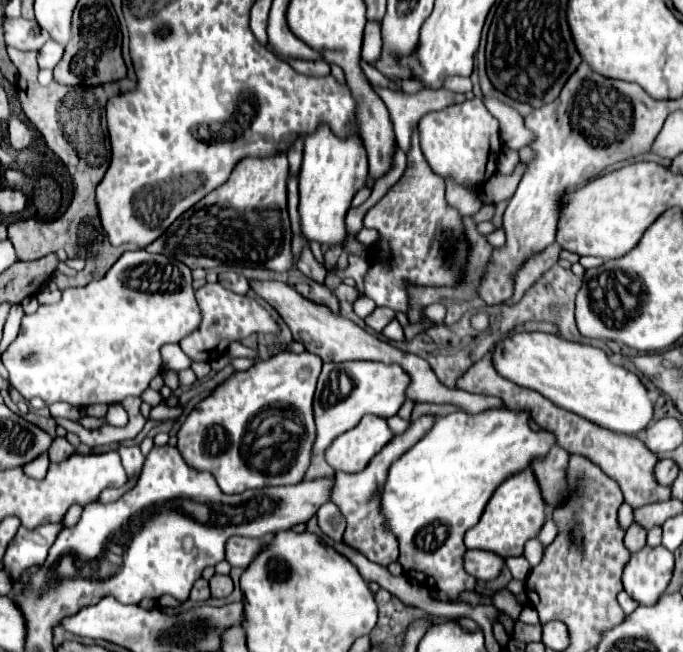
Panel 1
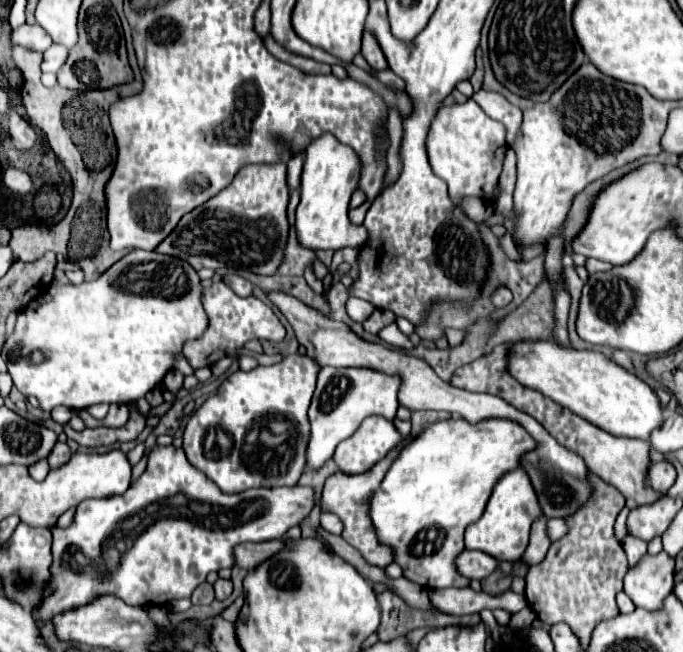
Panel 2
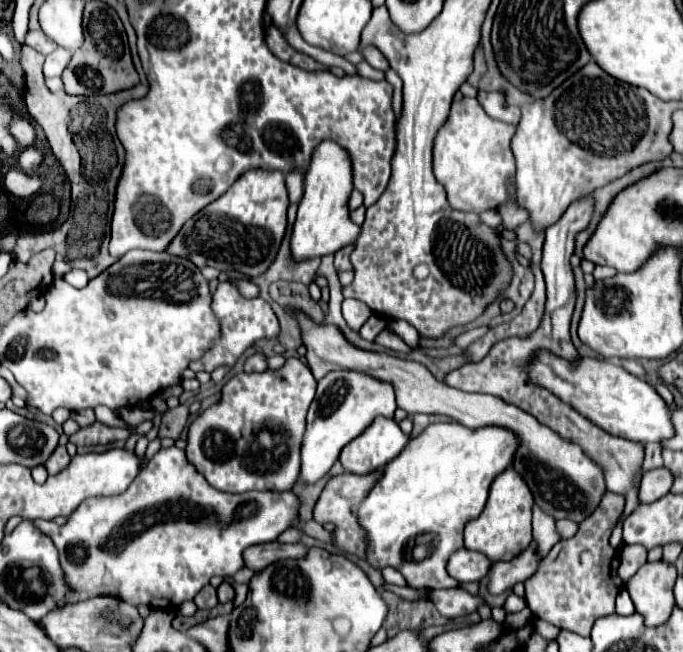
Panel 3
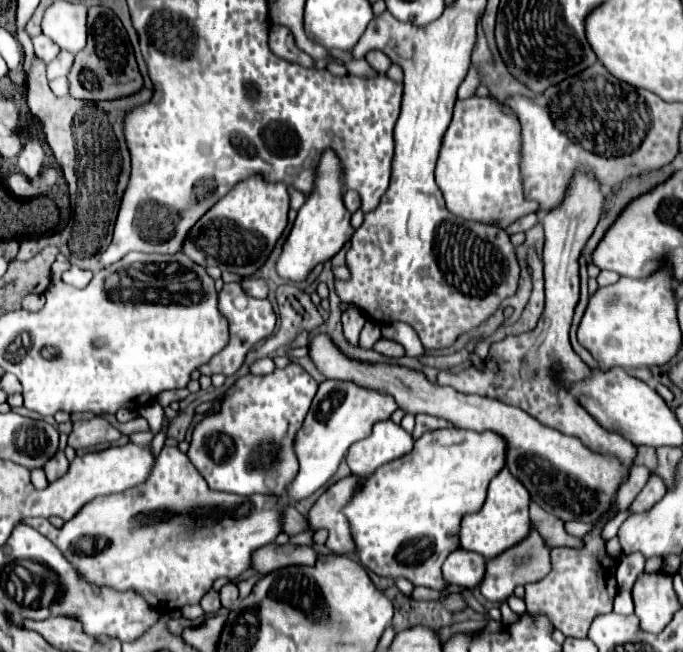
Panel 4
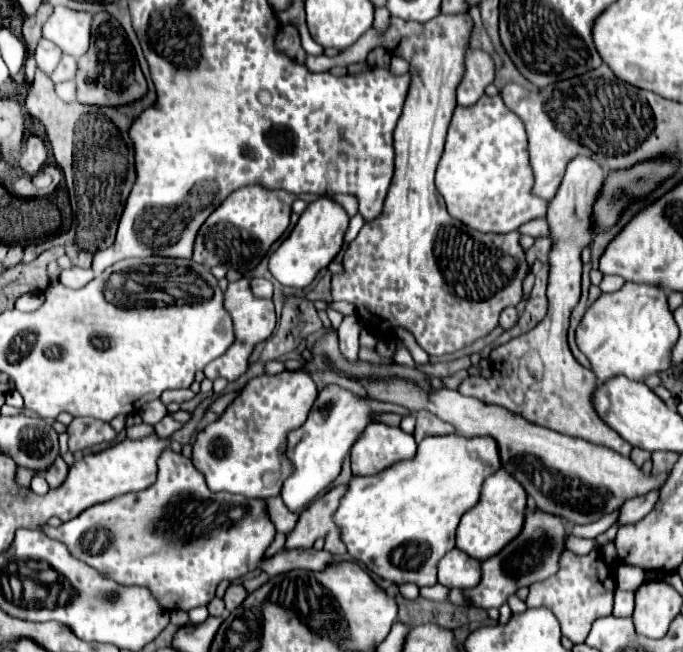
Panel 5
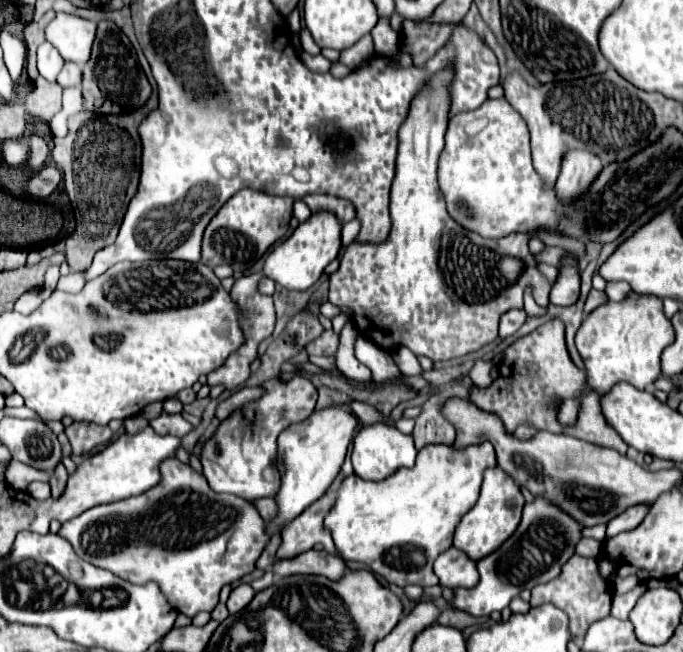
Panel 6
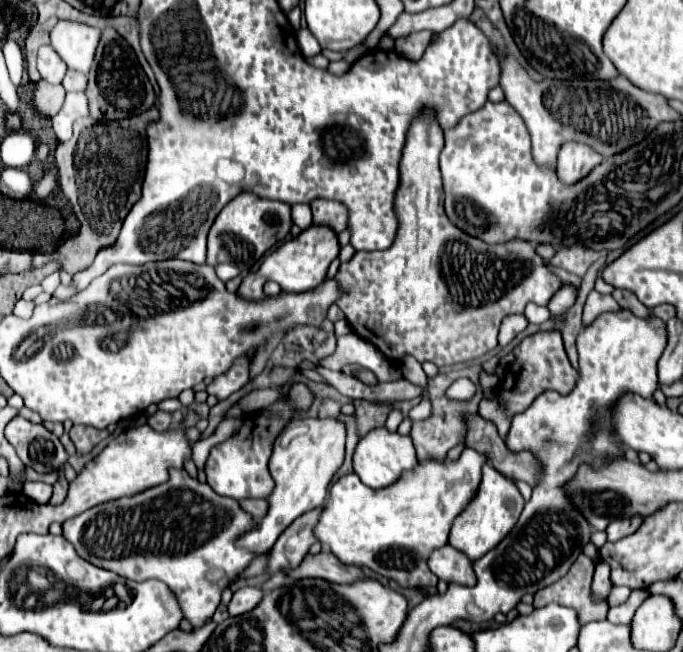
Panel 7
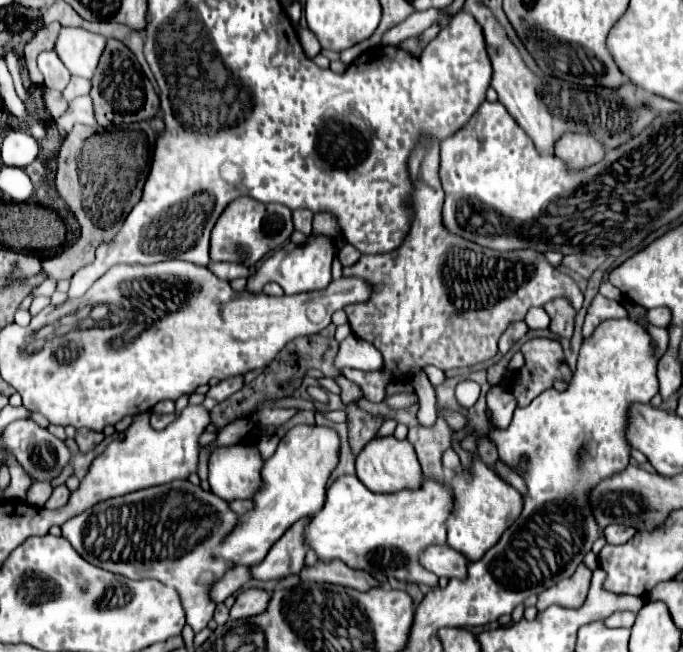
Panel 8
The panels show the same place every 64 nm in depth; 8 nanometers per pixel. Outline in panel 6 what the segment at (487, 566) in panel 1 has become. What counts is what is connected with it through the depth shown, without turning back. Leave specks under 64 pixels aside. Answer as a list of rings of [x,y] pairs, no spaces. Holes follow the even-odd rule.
[[[458,548],[442,552],[434,562],[434,572],[440,578],[440,584],[448,588],[472,588],[478,582],[476,562]]]

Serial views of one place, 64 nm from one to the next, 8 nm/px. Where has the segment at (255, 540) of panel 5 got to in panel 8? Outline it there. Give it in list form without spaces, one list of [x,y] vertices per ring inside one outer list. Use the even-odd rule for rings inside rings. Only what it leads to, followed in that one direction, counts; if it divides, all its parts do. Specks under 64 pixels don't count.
[[[174,480],[162,486],[138,490],[120,498],[100,502],[88,508],[86,512],[74,516],[72,520],[64,522],[62,534],[86,562],[98,568],[122,574],[130,580],[156,578],[166,586],[176,588],[182,600],[186,622],[192,626],[194,632],[200,632],[208,626],[216,608],[216,602],[208,596],[208,588],[212,588],[212,584],[220,580],[226,570],[234,568],[231,561],[214,557],[213,550],[228,536],[228,532],[232,532],[238,520],[240,518],[232,512],[232,508],[228,508],[228,502],[216,498],[214,492],[206,492],[188,480]]]

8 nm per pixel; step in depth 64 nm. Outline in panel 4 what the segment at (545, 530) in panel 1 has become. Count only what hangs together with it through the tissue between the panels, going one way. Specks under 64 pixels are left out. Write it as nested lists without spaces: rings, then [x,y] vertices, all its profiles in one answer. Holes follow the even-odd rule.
[[[570,520],[570,522],[564,522],[564,528],[566,528],[566,532],[570,534],[570,536],[584,536],[588,530],[590,530],[590,524],[584,524],[584,522],[574,522],[574,520]]]

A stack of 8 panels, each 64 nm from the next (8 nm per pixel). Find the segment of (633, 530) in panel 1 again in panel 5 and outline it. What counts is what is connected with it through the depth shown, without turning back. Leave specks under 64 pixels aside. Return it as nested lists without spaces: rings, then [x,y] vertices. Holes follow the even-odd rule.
[[[620,564],[616,568],[616,588],[618,590],[636,590],[646,580],[646,574],[640,566]]]

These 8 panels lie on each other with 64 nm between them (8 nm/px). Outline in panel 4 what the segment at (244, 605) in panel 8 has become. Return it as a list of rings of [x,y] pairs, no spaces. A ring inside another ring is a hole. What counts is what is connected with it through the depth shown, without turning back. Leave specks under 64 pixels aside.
[[[228,582],[226,586],[222,586],[222,590],[220,590],[220,600],[222,600],[222,606],[224,606],[224,608],[230,608],[236,598],[238,598],[238,588],[236,588],[234,582]]]

